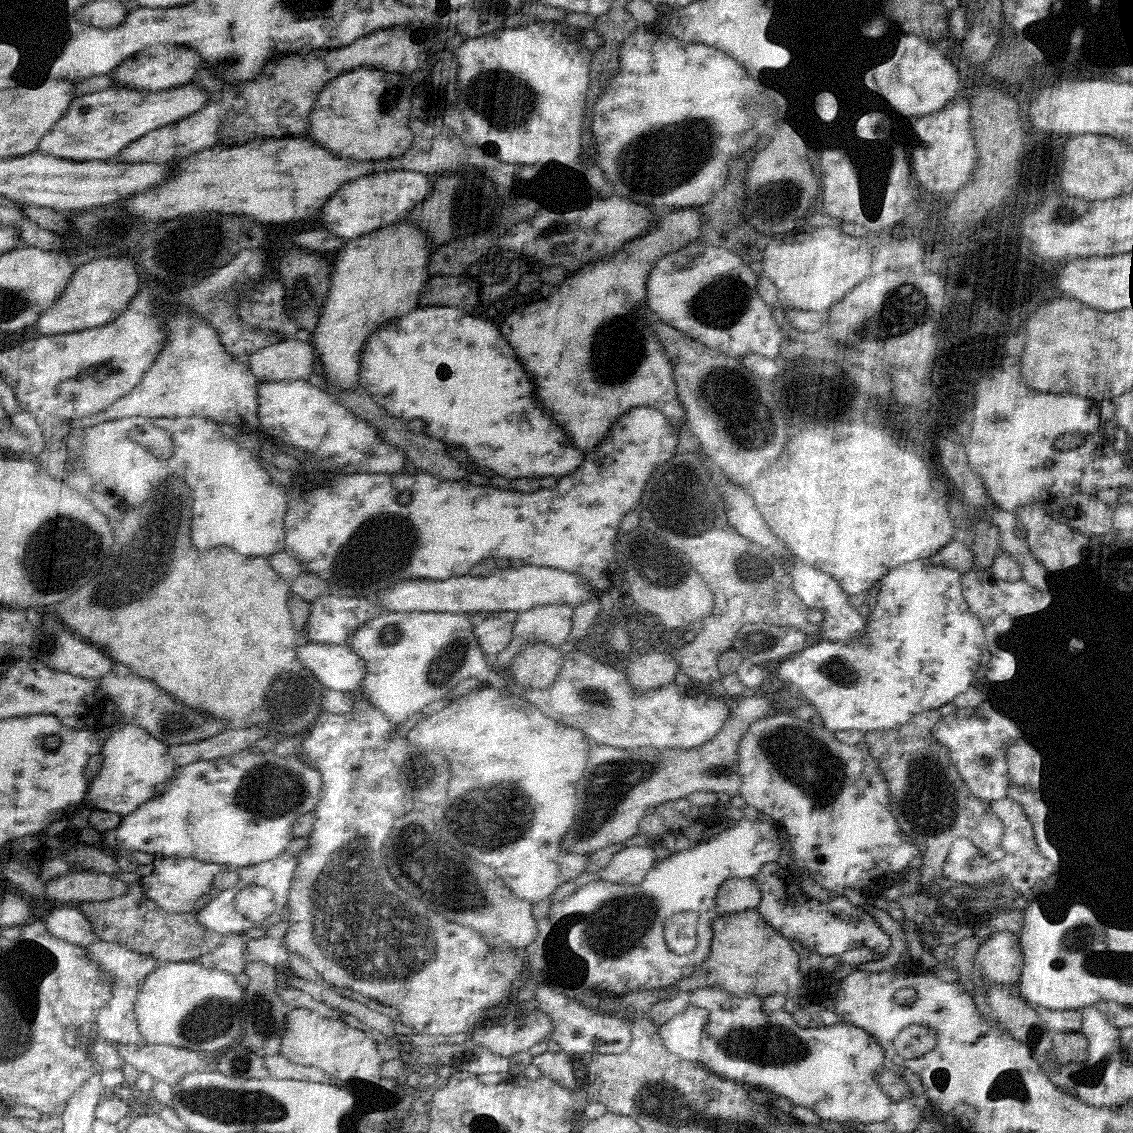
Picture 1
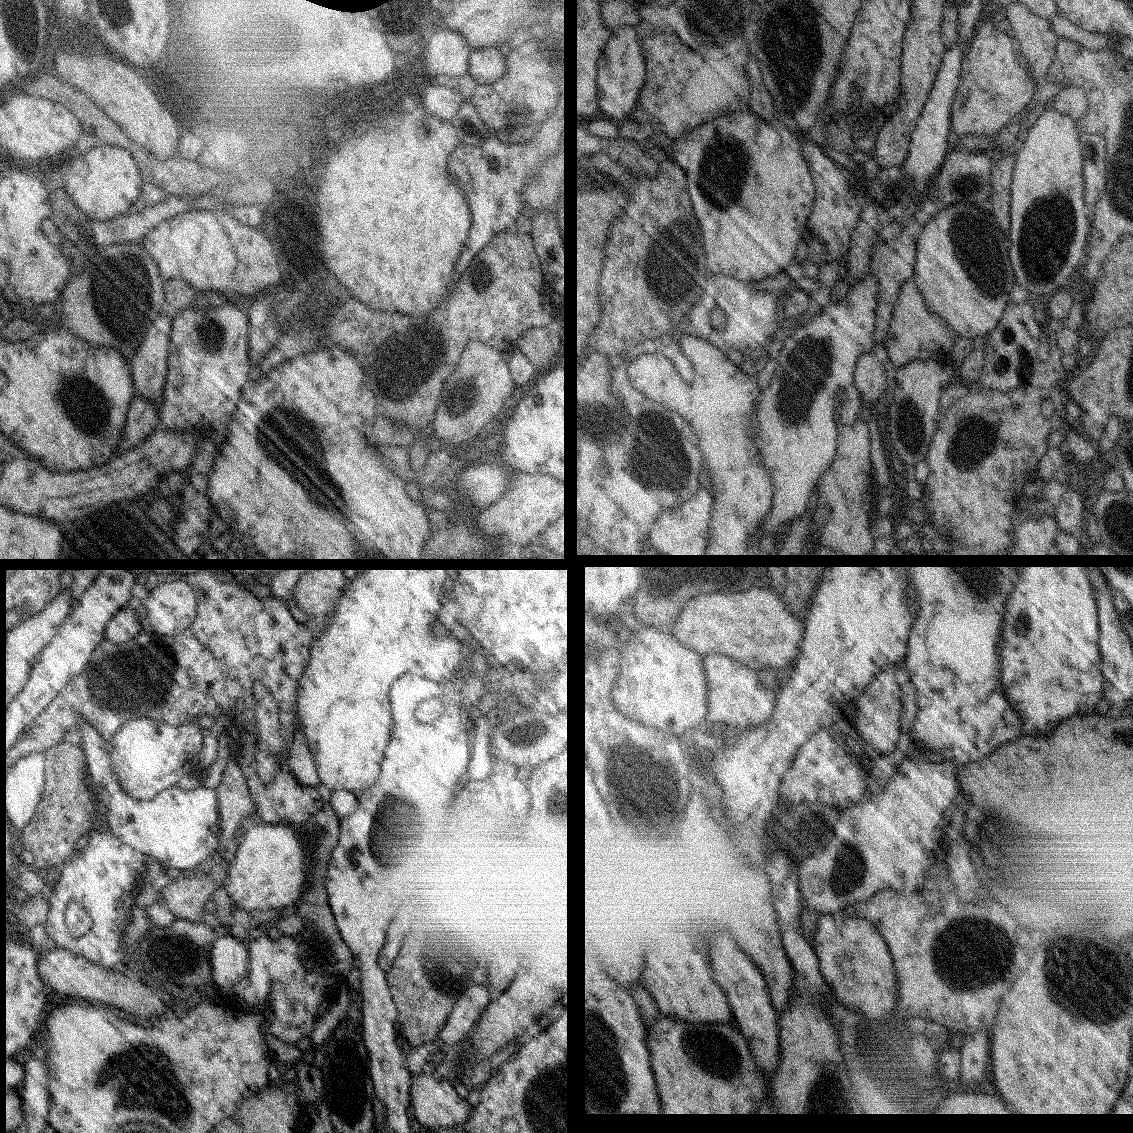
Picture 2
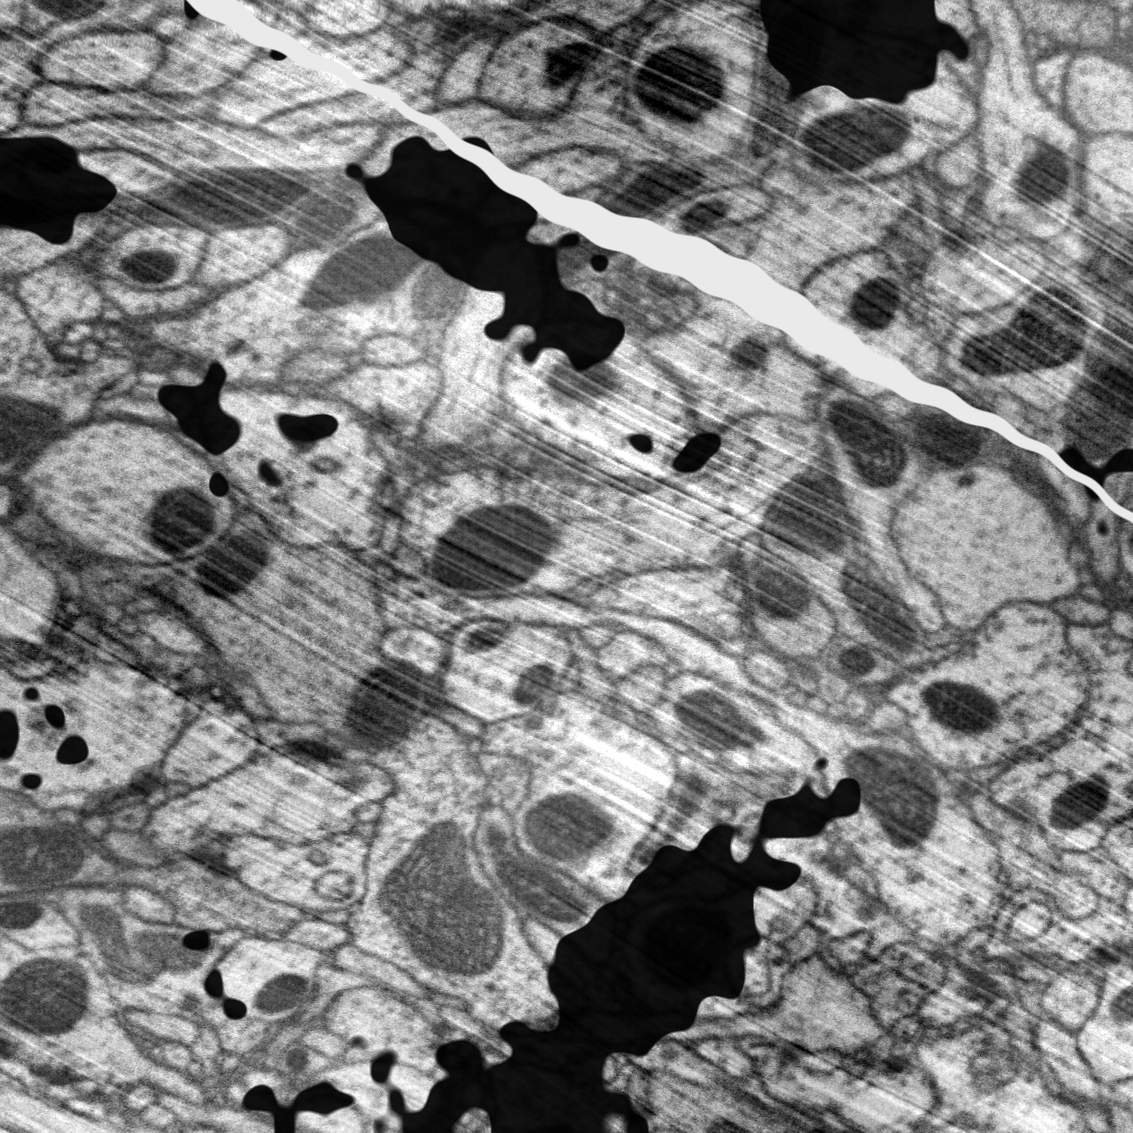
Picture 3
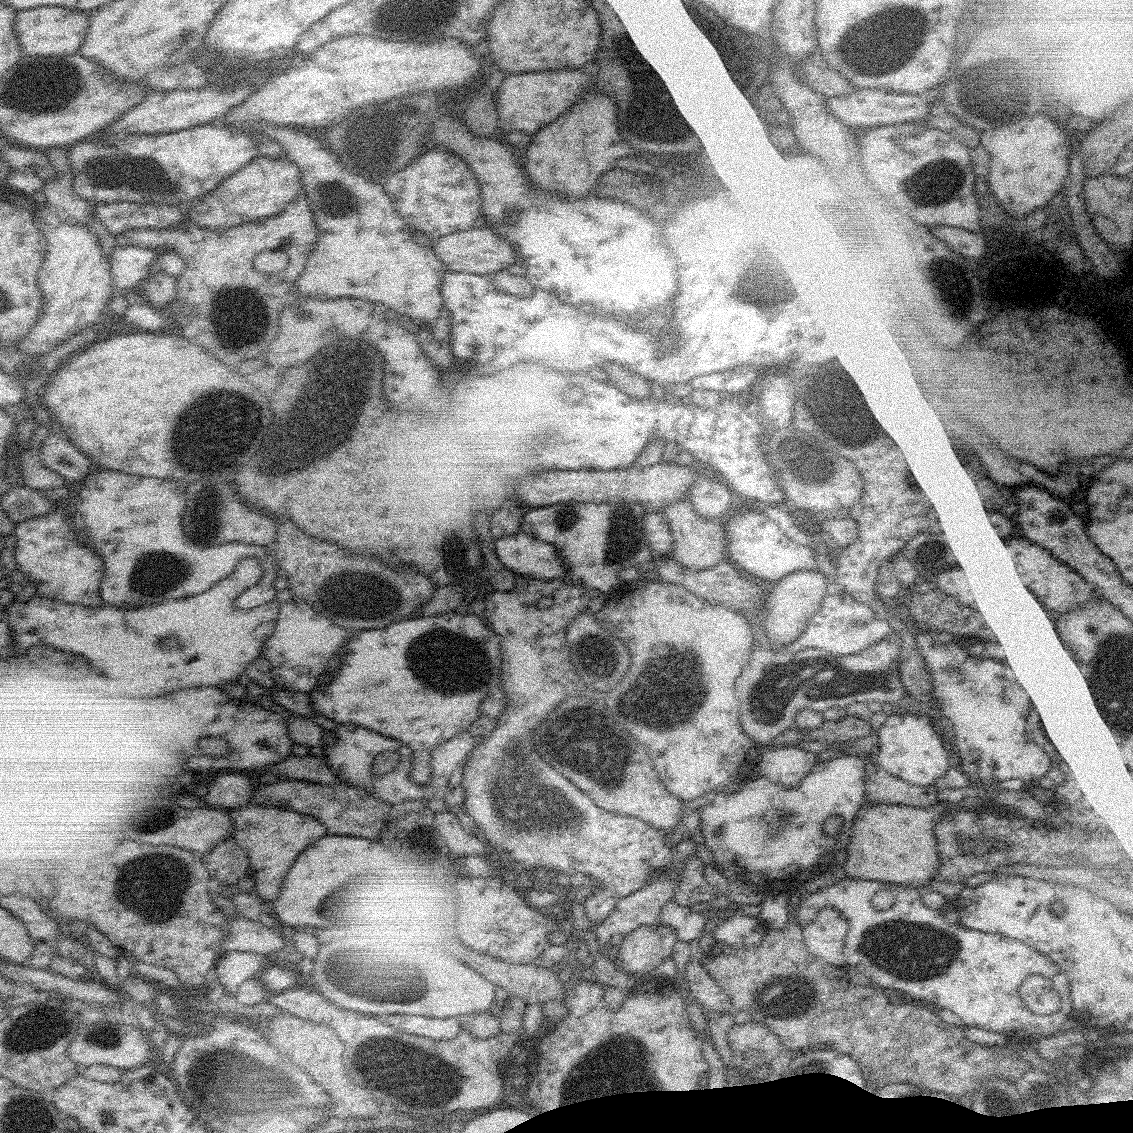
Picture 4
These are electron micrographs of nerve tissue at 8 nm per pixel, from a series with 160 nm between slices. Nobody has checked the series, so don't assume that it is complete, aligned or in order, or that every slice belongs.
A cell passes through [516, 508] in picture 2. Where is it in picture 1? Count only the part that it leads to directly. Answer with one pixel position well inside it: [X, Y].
[539, 663]

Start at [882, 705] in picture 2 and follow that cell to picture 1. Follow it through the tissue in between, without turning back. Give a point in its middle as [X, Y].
[287, 361]

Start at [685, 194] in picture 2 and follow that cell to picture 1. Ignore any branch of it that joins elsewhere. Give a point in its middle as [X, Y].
[143, 704]

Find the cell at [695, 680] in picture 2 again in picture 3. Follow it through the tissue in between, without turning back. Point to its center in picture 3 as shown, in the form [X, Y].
[533, 70]

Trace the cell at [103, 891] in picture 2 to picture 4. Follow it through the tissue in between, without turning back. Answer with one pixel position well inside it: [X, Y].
[843, 628]

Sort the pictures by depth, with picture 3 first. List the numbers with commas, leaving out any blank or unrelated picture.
3, 1, 4, 2

